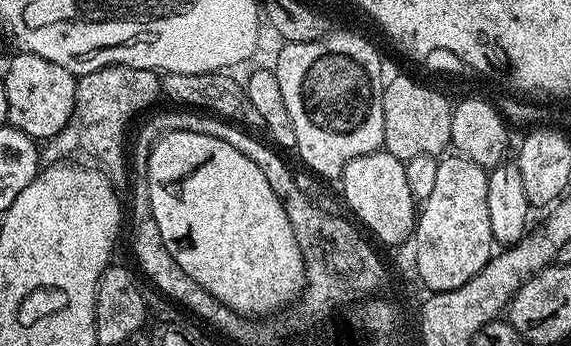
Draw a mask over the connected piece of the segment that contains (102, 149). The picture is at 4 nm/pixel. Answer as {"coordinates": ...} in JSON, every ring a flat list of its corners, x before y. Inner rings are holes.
{"coordinates":[[117,63,79,76,74,93,74,111,70,113,64,128,43,144,43,162,49,164,71,160,75,156,72,154,81,147,86,154,97,159,95,162,111,179,112,186,123,189,128,183,128,159,124,156,124,138,128,135,128,126,135,115,143,116,149,110,147,107,156,98,161,98,160,80,157,72]]}

